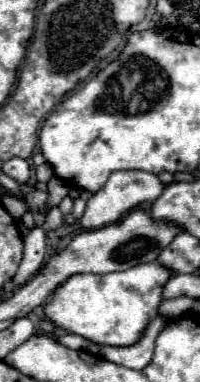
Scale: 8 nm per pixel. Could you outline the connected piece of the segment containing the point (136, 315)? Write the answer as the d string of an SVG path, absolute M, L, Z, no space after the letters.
M159 261L135 265L109 275L81 273L69 277L63 285L59 285L59 289L55 289L51 301L45 305L45 315L57 327L63 327L93 343L129 347L141 339L145 327L157 317L163 287L173 275L175 271L167 269Z

